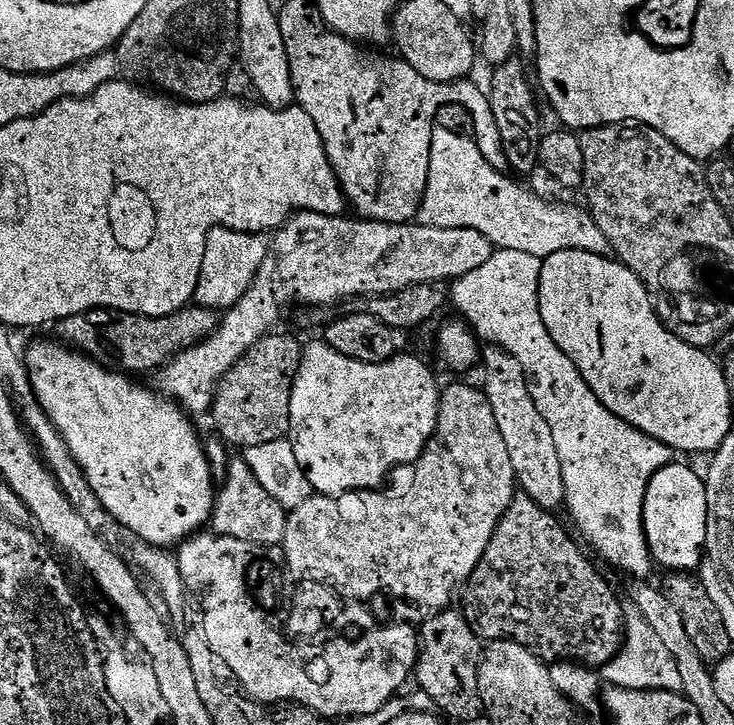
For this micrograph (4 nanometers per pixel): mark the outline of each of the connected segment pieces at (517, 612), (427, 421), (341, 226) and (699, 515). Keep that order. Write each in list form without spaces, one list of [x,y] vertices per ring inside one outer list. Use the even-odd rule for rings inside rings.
[[[516,495],[502,522],[498,522],[494,538],[490,538],[490,546],[486,546],[486,554],[482,554],[467,584],[463,585],[462,611],[481,641],[513,640],[545,662],[575,662],[600,670],[619,654],[624,645],[626,614],[615,590],[584,557],[585,549],[580,549],[572,541],[573,533],[568,533],[556,518],[553,513],[538,506],[534,498]]]
[[[326,342],[319,343],[307,345],[304,348],[304,357],[300,360],[298,374],[294,382],[294,390],[290,398],[290,430],[288,431],[288,436],[294,446],[294,454],[298,457],[298,466],[302,466],[302,470],[310,482],[313,493],[320,495],[321,492],[324,498],[335,498],[347,492],[379,489],[381,487],[380,483],[395,468],[400,468],[403,464],[408,464],[408,466],[415,465],[416,461],[420,459],[420,455],[423,454],[424,448],[430,442],[430,438],[434,434],[436,423],[438,422],[440,394],[442,391],[441,385],[436,385],[435,374],[416,356],[397,354],[381,364],[359,364],[354,358],[346,358],[346,354],[338,354],[338,350],[334,350]]]
[[[298,212],[289,216],[279,231],[271,237],[266,262],[262,262],[250,290],[246,290],[244,297],[234,307],[227,309],[216,325],[215,334],[207,336],[193,348],[179,352],[159,369],[159,391],[165,396],[172,397],[189,414],[207,413],[216,401],[216,392],[220,389],[225,374],[262,337],[269,335],[275,329],[272,327],[279,322],[280,311],[283,308],[288,308],[299,300],[308,304],[304,306],[329,306],[328,304],[336,303],[339,305],[353,298],[391,296],[393,292],[406,290],[411,284],[451,282],[462,274],[470,274],[470,270],[478,270],[478,266],[483,266],[494,251],[490,238],[486,238],[486,234],[478,234],[478,230],[439,228],[419,222],[387,224],[363,218],[347,220],[346,217],[347,215],[344,214],[327,216],[317,212]]]
[[[673,462],[650,478],[644,503],[644,529],[653,561],[668,572],[691,573],[699,569],[706,556],[705,477],[692,468]]]

